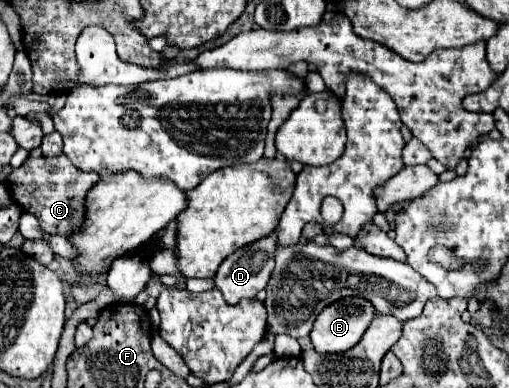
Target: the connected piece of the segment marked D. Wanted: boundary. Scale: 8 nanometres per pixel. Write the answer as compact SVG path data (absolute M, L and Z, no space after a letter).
M268 235L264 239L258 239L258 241L250 243L250 245L244 245L242 249L234 251L230 257L224 259L224 263L220 265L214 281L216 281L216 287L222 291L222 295L228 303L236 303L244 297L256 297L256 293L262 291L268 285L270 275L274 271L276 249L278 249L276 237Z

